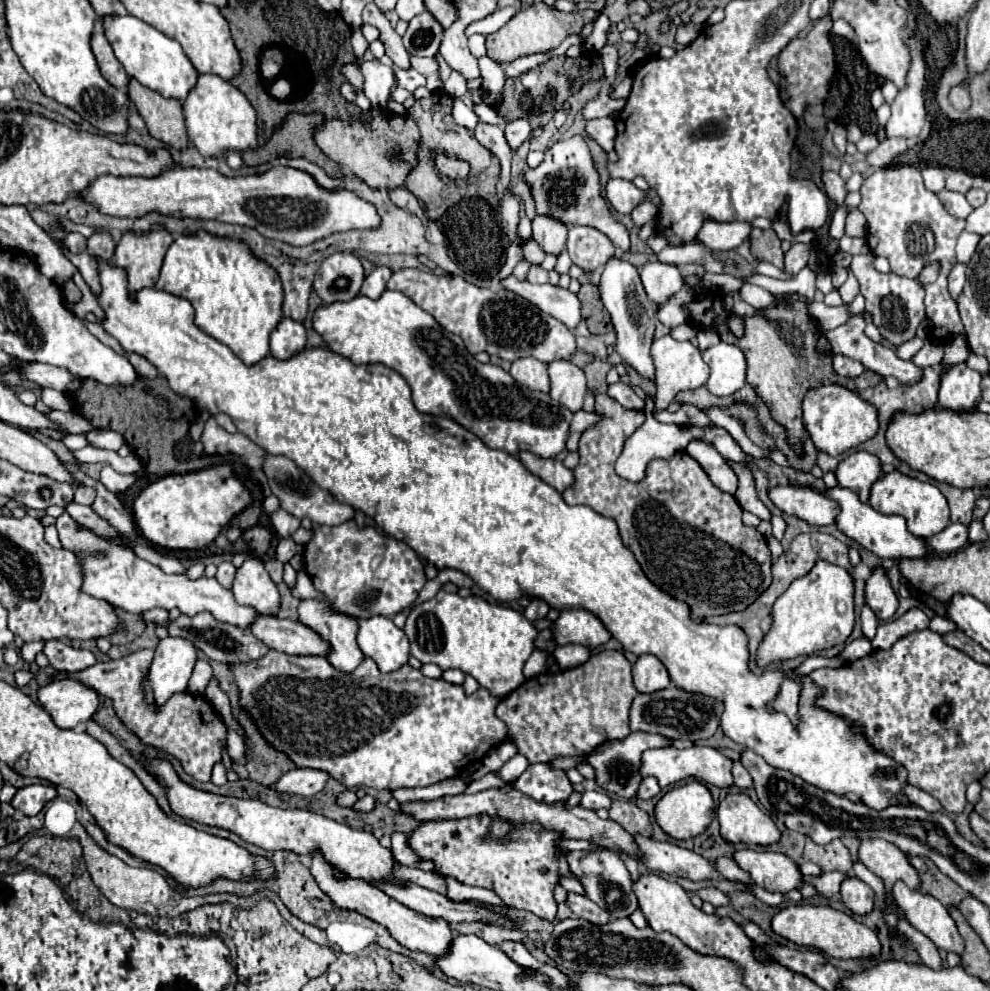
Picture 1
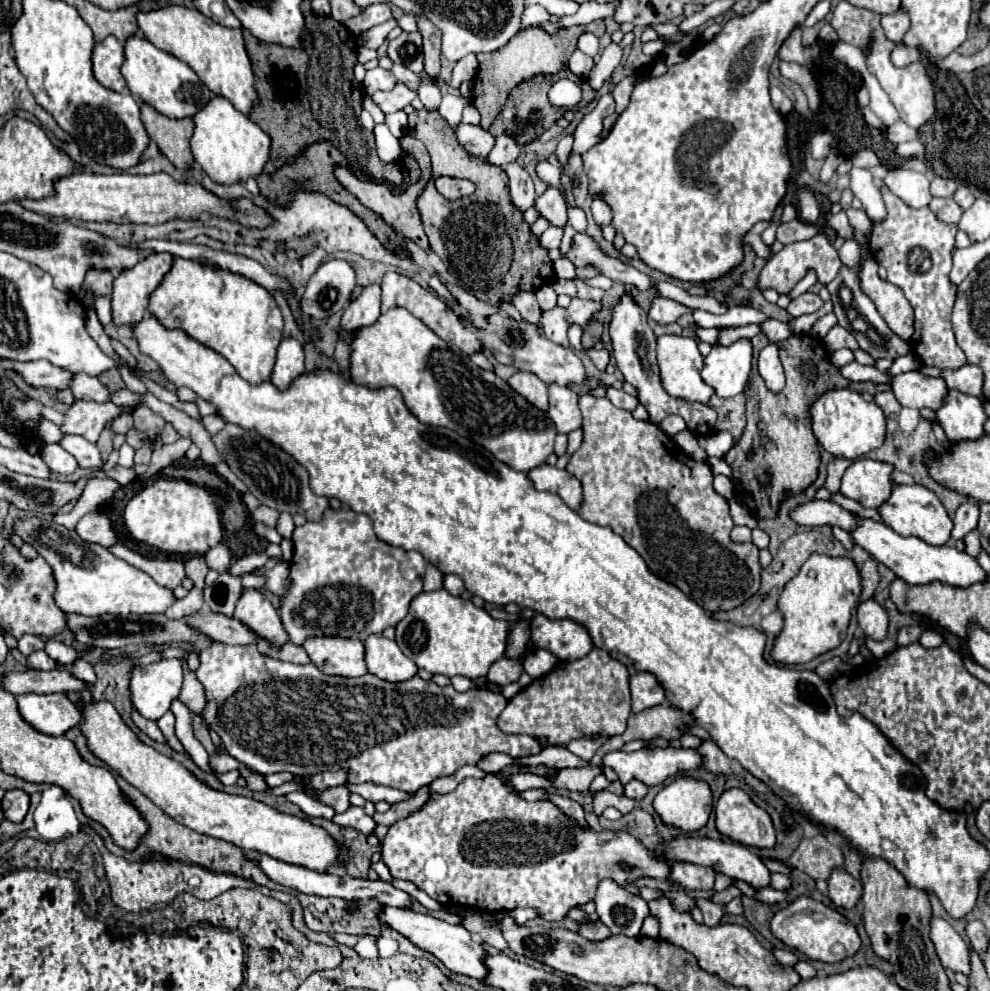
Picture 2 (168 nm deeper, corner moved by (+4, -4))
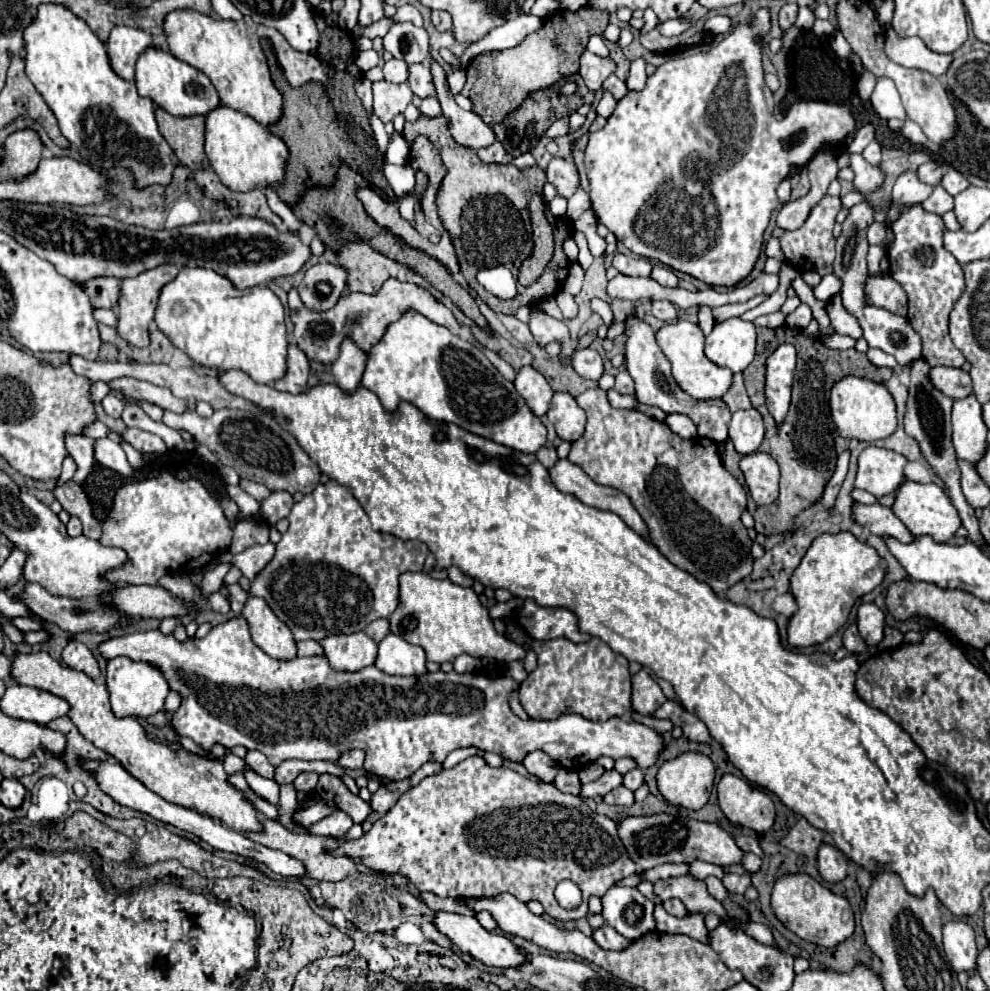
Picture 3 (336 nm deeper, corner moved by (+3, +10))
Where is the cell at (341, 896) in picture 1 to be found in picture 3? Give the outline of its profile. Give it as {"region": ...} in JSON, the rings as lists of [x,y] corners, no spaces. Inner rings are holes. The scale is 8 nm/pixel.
{"region":[[[437,911],[435,919],[433,919],[435,927],[439,929],[439,933],[447,935],[459,949],[461,953],[469,953],[473,959],[481,961],[487,967],[517,967],[525,961],[523,951],[519,947],[515,947],[505,935],[497,935],[491,931],[485,931],[479,921],[471,915],[457,915],[457,913],[445,913],[445,911]]]}

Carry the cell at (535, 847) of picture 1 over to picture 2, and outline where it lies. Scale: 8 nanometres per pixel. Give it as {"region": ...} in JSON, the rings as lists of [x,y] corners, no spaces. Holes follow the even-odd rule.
{"region":[[[484,775],[482,779],[476,777],[466,777],[460,781],[460,785],[442,795],[442,793],[430,793],[430,799],[414,813],[406,815],[404,819],[396,821],[384,841],[382,841],[382,861],[386,863],[386,867],[390,869],[390,875],[396,879],[404,879],[414,883],[418,889],[422,889],[424,893],[428,893],[432,899],[436,899],[438,903],[446,905],[446,907],[466,907],[466,909],[476,909],[476,911],[486,911],[486,913],[500,913],[500,911],[512,911],[516,907],[536,907],[540,911],[540,917],[546,921],[562,921],[570,909],[584,905],[588,901],[594,899],[596,895],[596,887],[602,879],[614,879],[620,887],[626,887],[630,883],[634,883],[640,877],[654,877],[654,879],[666,879],[670,873],[670,865],[664,861],[654,859],[652,851],[646,849],[638,839],[634,839],[630,833],[624,831],[592,831],[590,827],[580,827],[572,817],[564,815],[552,801],[540,799],[540,801],[526,801],[524,797],[520,797],[520,793],[512,793],[496,775]]]}

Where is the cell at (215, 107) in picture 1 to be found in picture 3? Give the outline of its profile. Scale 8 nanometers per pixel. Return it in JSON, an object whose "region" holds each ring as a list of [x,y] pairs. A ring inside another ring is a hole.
{"region":[[[221,103],[205,117],[205,153],[223,185],[235,191],[247,191],[283,181],[283,165],[289,151],[279,137],[253,117]]]}

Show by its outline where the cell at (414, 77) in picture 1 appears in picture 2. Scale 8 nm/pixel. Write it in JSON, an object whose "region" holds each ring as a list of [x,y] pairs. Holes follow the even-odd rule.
{"region":[[[398,83],[392,91],[376,91],[370,95],[370,99],[380,107],[380,111],[384,115],[402,111],[406,105],[412,103],[414,97],[416,97],[416,93],[412,89],[408,89],[404,83]]]}

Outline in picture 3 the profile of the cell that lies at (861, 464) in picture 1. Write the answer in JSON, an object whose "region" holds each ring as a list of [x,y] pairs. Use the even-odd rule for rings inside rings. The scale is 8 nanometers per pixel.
{"region":[[[867,447],[859,455],[859,469],[855,477],[855,487],[869,491],[875,497],[895,493],[903,483],[903,467],[907,459],[895,451]]]}

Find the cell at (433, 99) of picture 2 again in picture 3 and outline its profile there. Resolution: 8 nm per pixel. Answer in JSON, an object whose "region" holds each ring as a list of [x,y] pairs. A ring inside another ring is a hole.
{"region":[[[425,97],[419,109],[421,109],[423,115],[427,115],[427,117],[437,117],[437,115],[441,115],[441,107],[439,107],[437,97]]]}

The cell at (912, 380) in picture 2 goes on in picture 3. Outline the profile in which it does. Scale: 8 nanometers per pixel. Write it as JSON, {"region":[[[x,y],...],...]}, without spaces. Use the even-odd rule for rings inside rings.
{"region":[[[937,365],[937,367],[931,367],[929,379],[935,389],[939,389],[941,393],[945,393],[951,399],[963,399],[973,393],[971,377],[963,369]]]}

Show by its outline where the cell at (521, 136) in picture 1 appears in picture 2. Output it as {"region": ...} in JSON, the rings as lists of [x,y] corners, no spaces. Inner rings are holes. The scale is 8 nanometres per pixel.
{"region":[[[502,135],[502,137],[496,137],[496,145],[490,151],[490,155],[486,157],[486,163],[502,167],[506,163],[516,161],[518,159],[518,153],[520,153],[520,147],[516,145],[516,141],[512,137]]]}

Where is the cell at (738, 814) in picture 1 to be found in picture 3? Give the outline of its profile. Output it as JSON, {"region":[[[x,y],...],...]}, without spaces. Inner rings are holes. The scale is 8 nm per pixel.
{"region":[[[723,775],[717,785],[719,807],[725,817],[741,827],[757,833],[769,831],[775,821],[775,805],[771,797],[737,775]]]}

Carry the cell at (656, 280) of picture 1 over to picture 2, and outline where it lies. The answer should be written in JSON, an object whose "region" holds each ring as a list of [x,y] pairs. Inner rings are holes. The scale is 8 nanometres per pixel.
{"region":[[[658,295],[658,297],[652,301],[652,307],[650,307],[648,317],[650,317],[652,321],[656,321],[658,325],[670,325],[670,323],[676,323],[676,319],[685,315],[686,328],[695,323],[693,312],[693,309],[681,303],[676,303],[676,301],[672,301],[672,299],[666,299],[666,297],[660,297],[660,295]]]}

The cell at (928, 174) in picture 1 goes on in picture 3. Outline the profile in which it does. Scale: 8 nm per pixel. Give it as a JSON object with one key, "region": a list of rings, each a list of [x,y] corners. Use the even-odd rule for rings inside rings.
{"region":[[[903,171],[893,185],[893,203],[913,205],[923,203],[931,195],[933,187],[917,177],[917,171]]]}

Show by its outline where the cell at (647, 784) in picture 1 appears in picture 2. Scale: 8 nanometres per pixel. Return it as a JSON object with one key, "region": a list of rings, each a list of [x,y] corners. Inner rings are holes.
{"region":[[[634,779],[634,781],[630,781],[630,783],[624,785],[624,795],[630,797],[630,799],[640,801],[646,793],[648,793],[648,787],[646,787],[642,781],[636,781],[636,779]]]}

